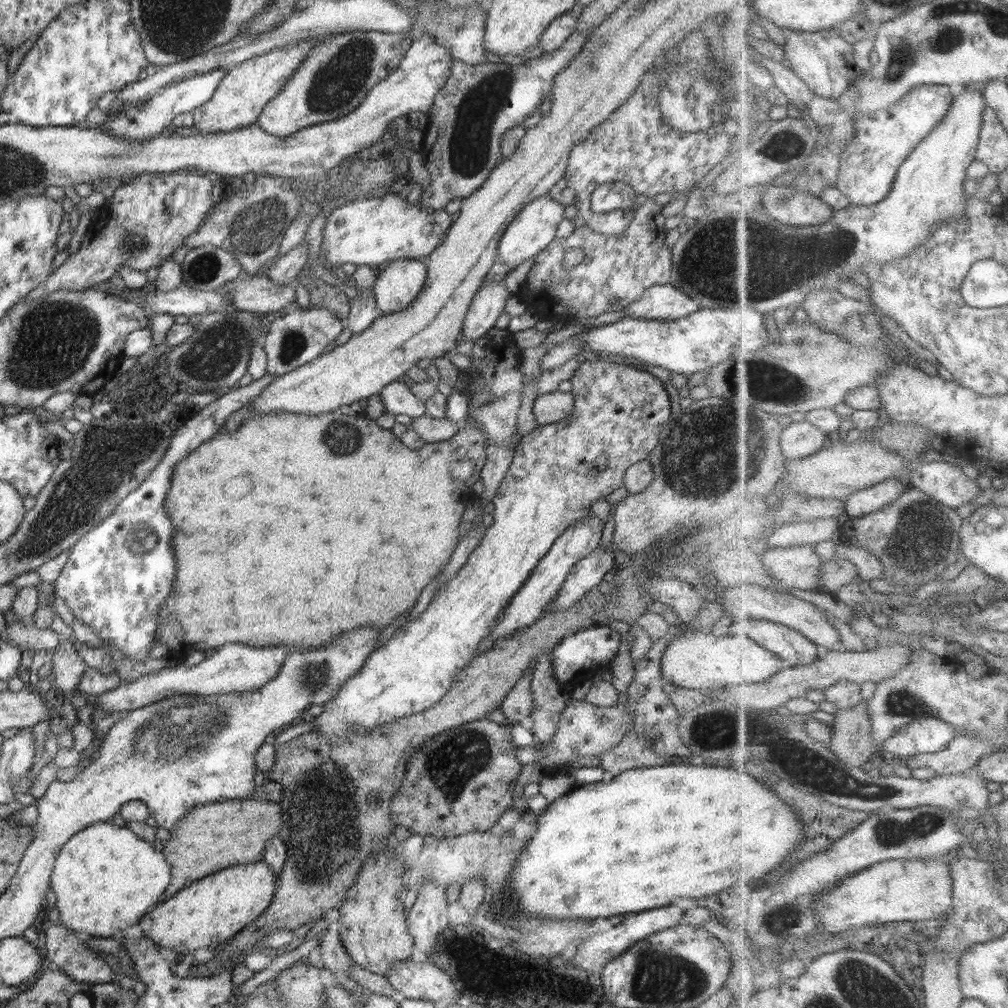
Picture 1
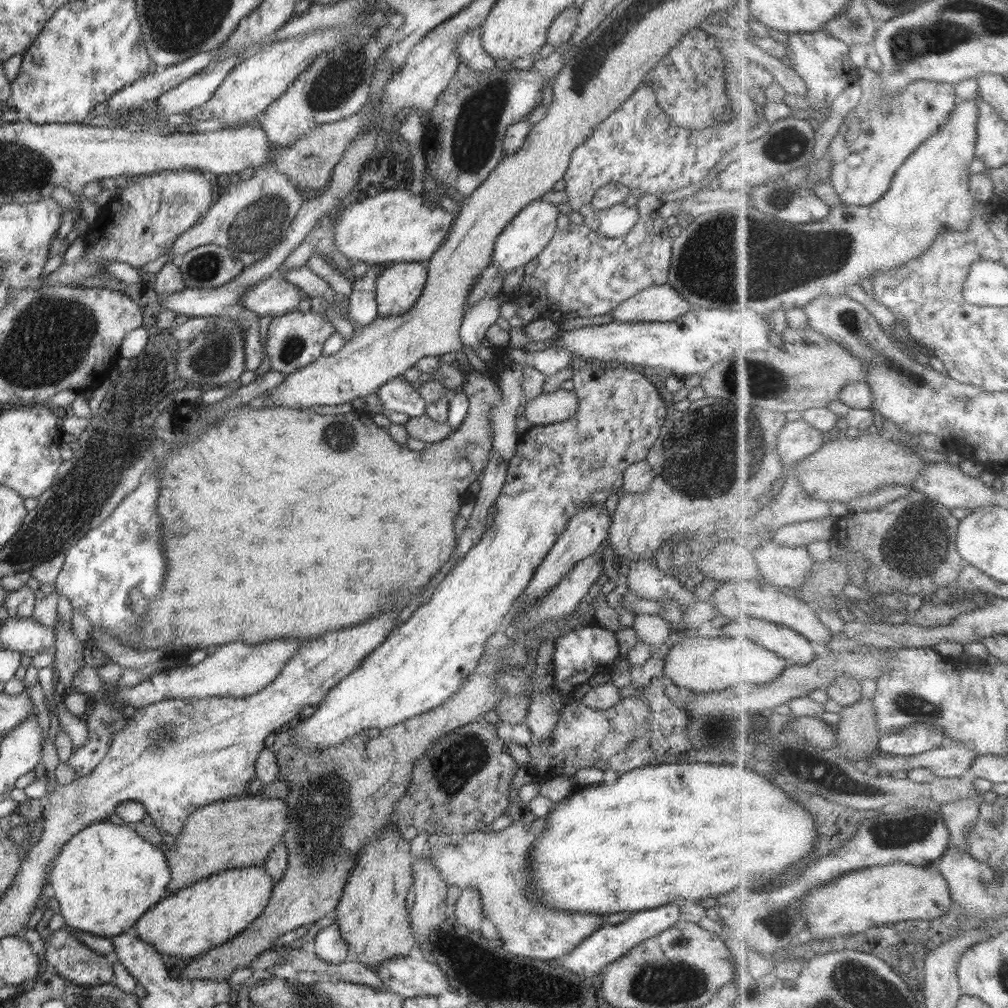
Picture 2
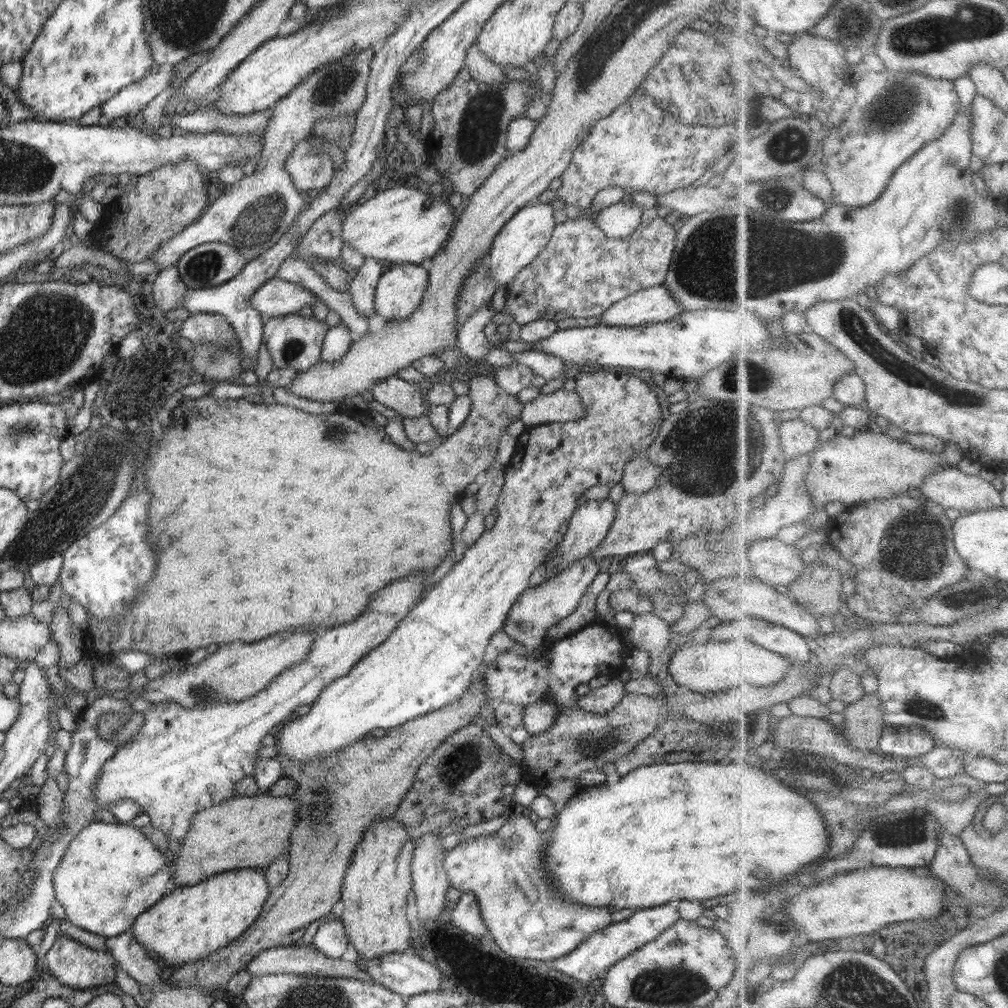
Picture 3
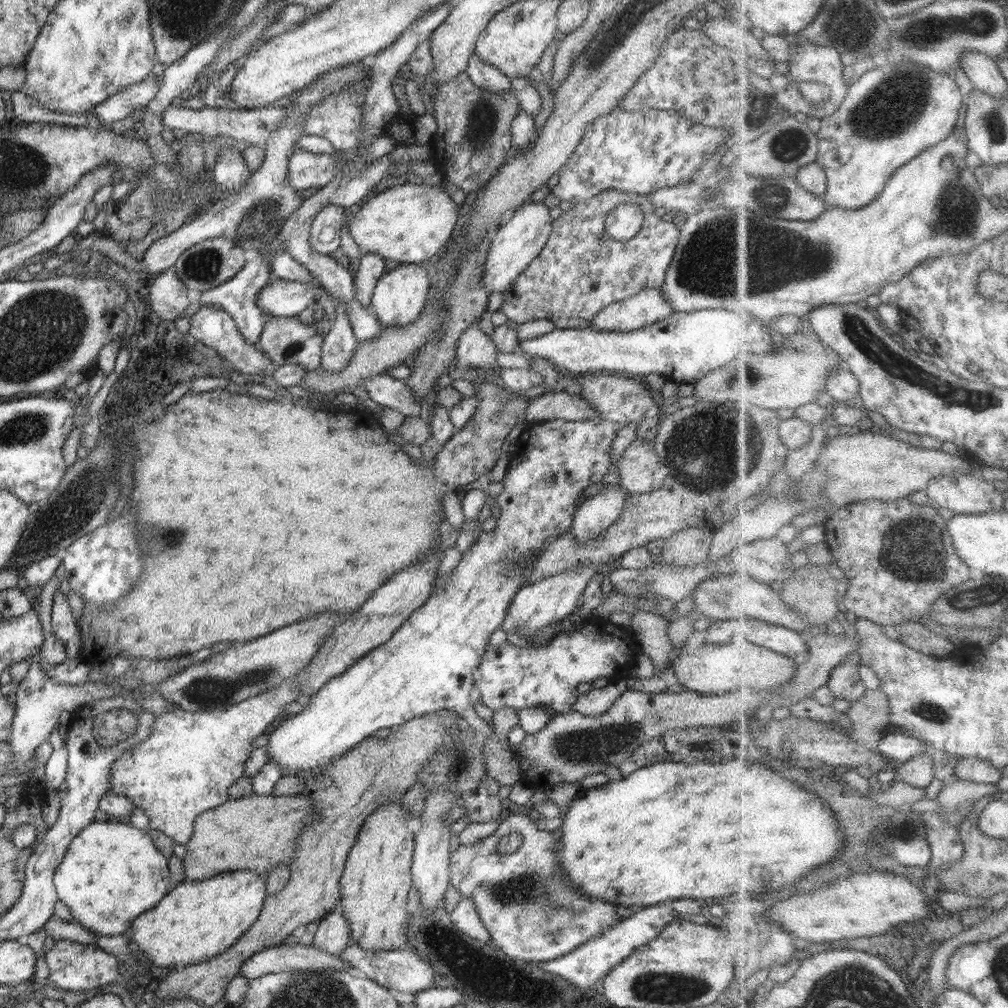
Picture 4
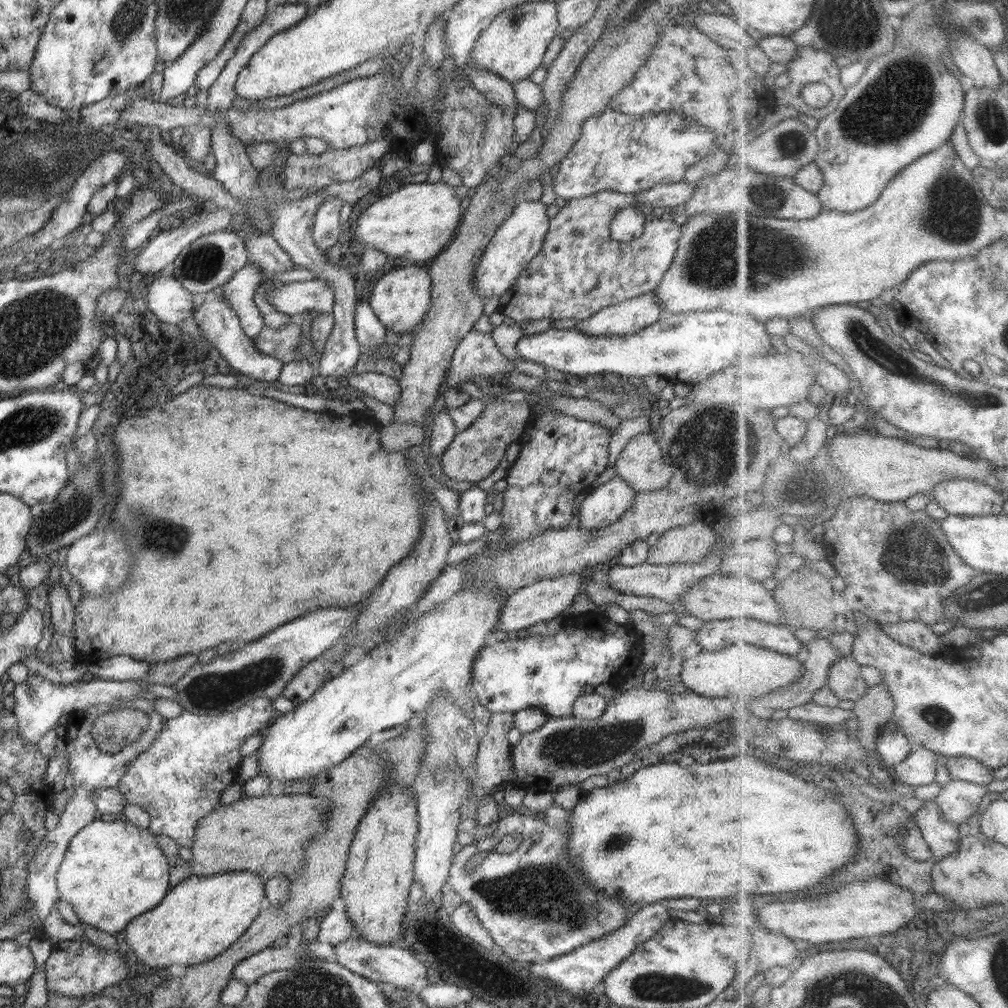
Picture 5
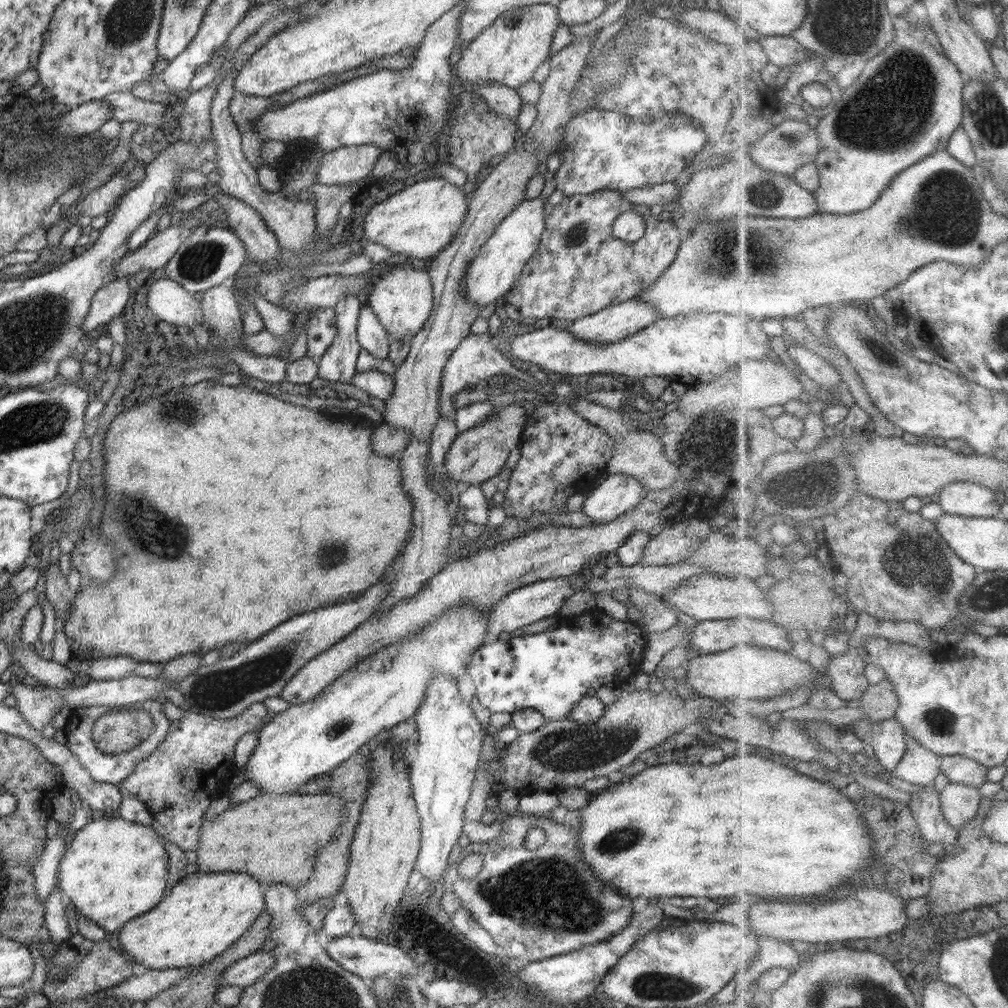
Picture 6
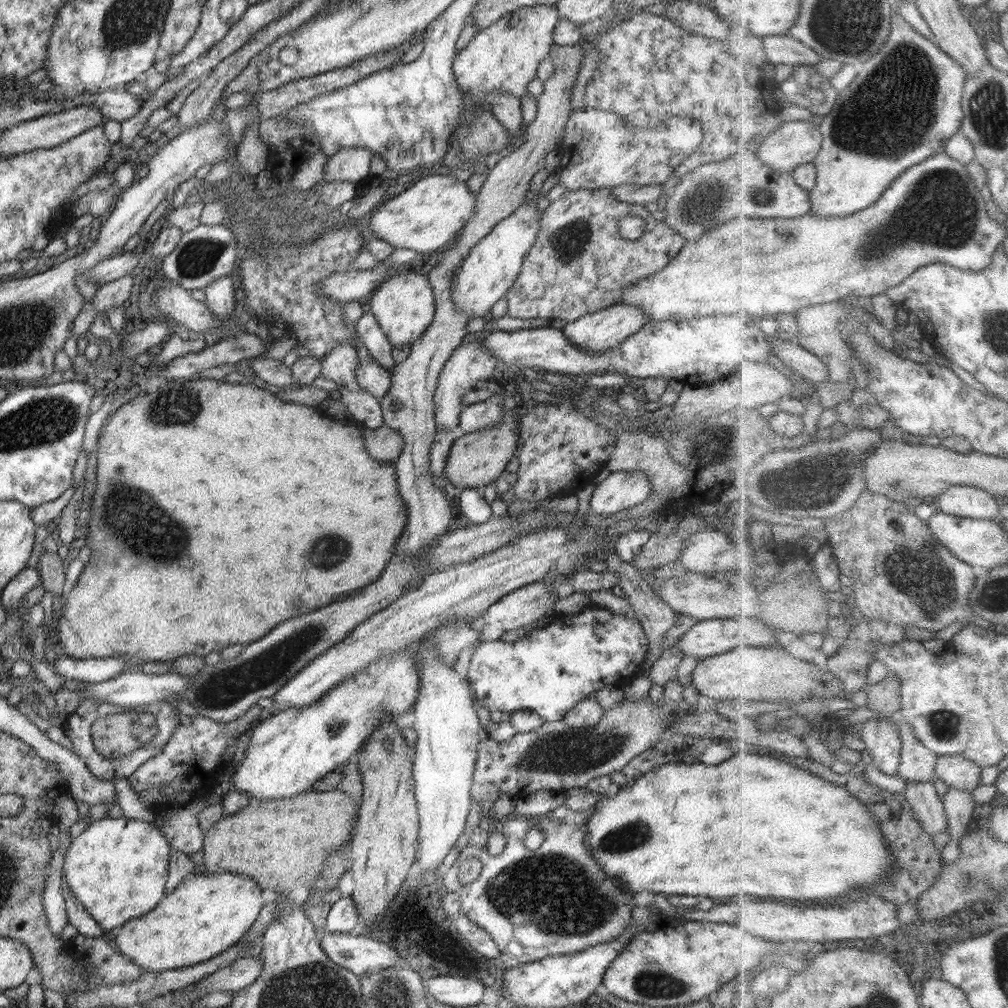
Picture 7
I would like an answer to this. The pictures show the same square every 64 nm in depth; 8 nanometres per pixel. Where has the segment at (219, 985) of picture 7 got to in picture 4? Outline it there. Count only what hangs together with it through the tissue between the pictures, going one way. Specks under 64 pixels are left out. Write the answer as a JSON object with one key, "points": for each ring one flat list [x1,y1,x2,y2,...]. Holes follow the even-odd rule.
{"points":[[292,943,276,945,262,949,245,960,239,968,239,974,249,981,267,974,276,974,301,970,314,972,320,969,344,969,354,974,357,971,346,964,340,956,328,952,316,943,301,945]]}

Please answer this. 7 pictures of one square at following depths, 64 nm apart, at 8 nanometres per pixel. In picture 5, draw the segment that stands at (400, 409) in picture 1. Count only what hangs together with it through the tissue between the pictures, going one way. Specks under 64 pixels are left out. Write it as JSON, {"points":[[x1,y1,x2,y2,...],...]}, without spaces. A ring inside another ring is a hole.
{"points":[[376,371,351,373,345,383,391,406,401,397,398,379]]}

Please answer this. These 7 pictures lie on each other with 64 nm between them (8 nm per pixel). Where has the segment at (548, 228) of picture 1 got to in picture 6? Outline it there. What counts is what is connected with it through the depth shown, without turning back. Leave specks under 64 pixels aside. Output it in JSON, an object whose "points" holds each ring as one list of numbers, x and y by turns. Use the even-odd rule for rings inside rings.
{"points":[[539,197,534,200,525,199,508,217,498,223,494,234,484,242,484,246,469,262,463,278,463,294,468,301,479,305,480,310,489,304,496,304,514,286,526,262,538,250,542,232,546,230,545,205]]}

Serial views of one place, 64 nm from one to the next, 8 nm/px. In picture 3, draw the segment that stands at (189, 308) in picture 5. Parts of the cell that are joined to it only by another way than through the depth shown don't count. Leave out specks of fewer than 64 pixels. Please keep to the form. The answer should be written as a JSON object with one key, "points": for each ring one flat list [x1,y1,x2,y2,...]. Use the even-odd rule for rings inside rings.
{"points":[[170,266,158,272,151,293,155,304,166,316,166,313,181,307,188,289,182,282,177,267]]}

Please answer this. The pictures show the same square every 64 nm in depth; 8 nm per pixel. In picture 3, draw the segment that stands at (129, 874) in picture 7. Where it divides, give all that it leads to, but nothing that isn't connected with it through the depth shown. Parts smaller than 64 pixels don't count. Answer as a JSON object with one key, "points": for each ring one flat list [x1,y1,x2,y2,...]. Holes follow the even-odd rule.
{"points":[[93,821,70,841,60,864,53,874,55,897,65,908,67,918,78,928,104,937,116,937,126,933,134,919,146,912,172,888,173,870,164,853,150,842,136,827,127,823]]}

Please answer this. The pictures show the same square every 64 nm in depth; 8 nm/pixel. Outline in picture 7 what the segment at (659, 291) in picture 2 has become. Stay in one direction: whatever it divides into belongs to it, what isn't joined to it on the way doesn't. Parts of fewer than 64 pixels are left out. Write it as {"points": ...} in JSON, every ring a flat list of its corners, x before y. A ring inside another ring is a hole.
{"points":[[616,304,598,310,596,313,580,316,574,322,568,322,564,326,563,333,570,344,576,348,581,348,588,354,595,354,595,352,605,352,609,348,616,348,621,342,636,334,647,322,650,322,650,319,646,313,642,313,642,310,630,305]]}

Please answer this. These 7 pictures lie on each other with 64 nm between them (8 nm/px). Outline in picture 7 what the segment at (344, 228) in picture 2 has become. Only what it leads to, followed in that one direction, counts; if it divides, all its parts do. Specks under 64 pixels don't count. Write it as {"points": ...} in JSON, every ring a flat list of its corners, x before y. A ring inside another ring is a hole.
{"points":[[446,174,426,176,416,184,408,184,402,194,378,206,378,210,365,219,363,227,372,232,373,238,386,240,394,249,411,249,422,253,445,249,474,217,476,193,472,193,466,183]]}

